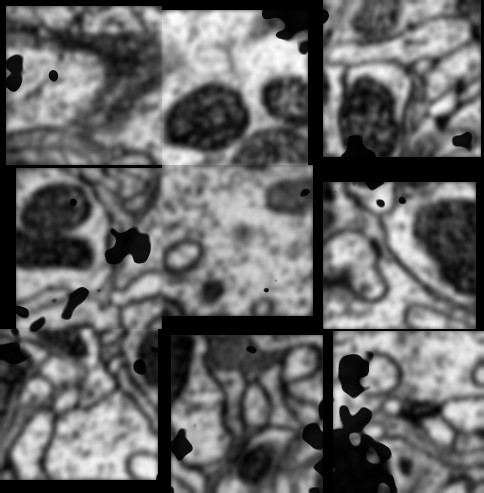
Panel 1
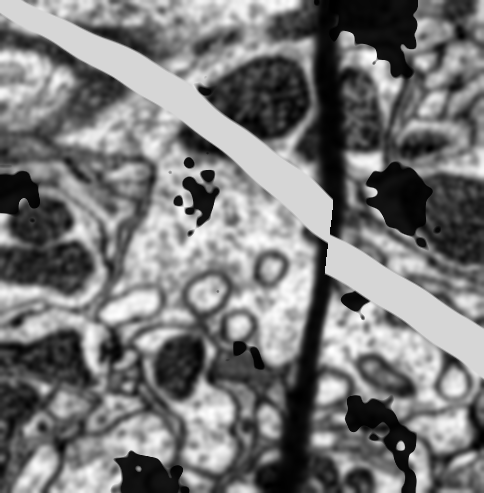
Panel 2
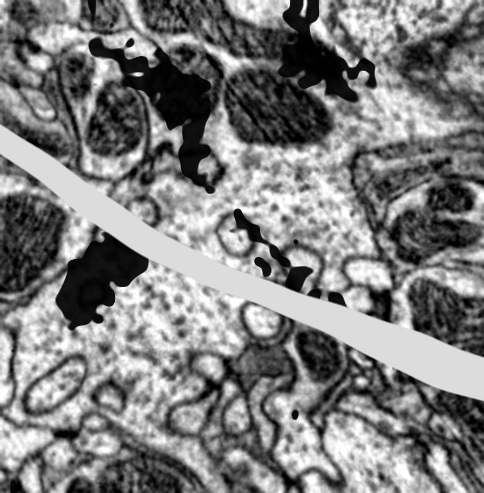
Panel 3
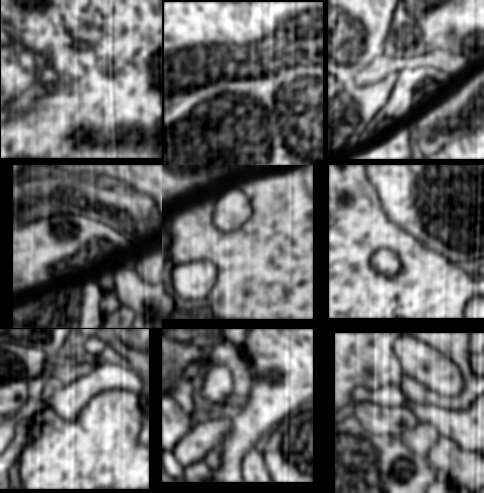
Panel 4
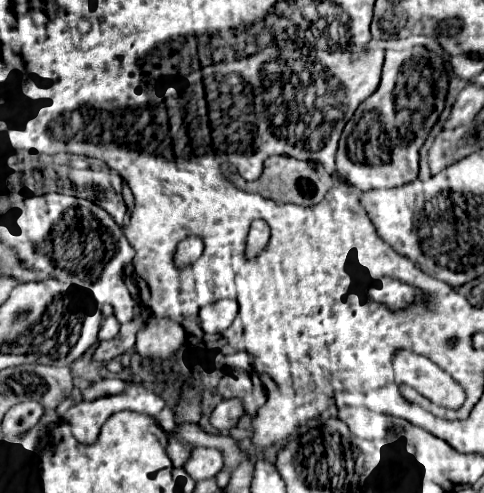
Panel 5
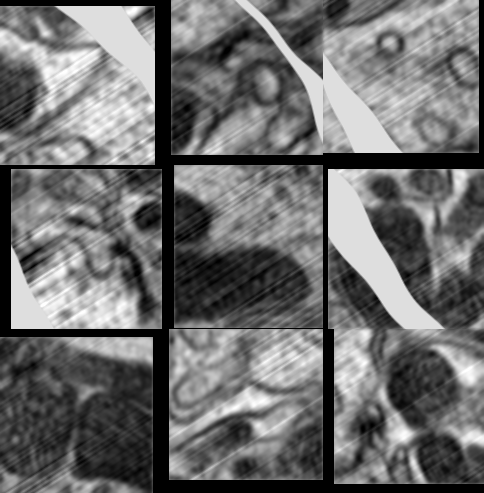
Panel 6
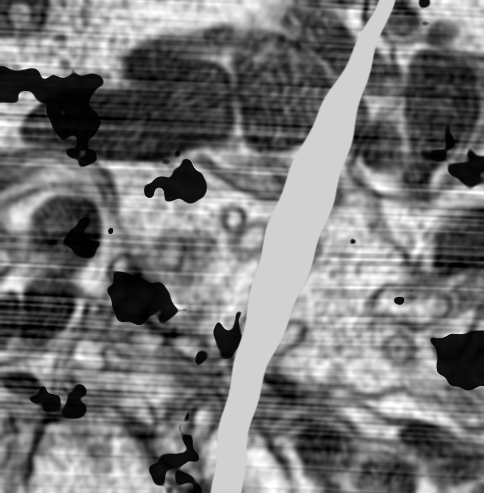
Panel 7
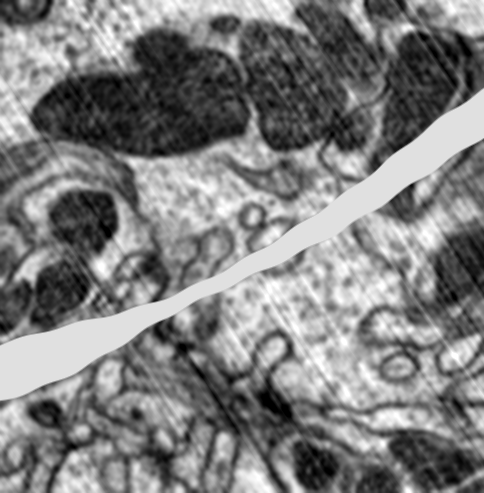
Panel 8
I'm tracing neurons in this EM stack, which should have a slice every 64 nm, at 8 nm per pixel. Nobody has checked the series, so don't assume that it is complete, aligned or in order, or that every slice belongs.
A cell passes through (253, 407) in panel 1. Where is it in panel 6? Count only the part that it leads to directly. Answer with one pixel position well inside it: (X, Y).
(266, 85)

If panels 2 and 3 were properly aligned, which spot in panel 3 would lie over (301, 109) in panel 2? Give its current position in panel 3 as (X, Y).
(232, 113)

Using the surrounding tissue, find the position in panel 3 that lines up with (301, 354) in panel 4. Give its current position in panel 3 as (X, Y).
(158, 394)

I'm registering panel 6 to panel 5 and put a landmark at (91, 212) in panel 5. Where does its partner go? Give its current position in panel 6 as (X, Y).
(414, 359)

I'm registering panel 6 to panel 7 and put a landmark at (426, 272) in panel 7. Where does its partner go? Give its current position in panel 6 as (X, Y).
(34, 129)

